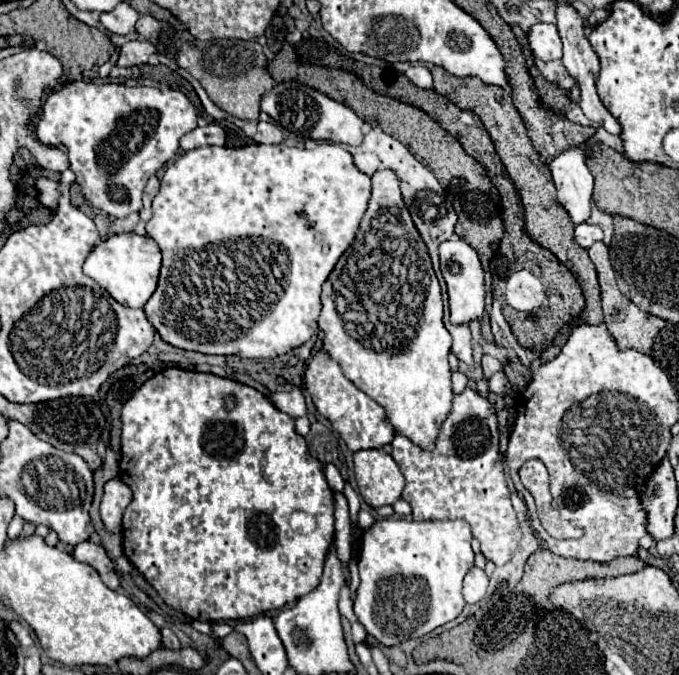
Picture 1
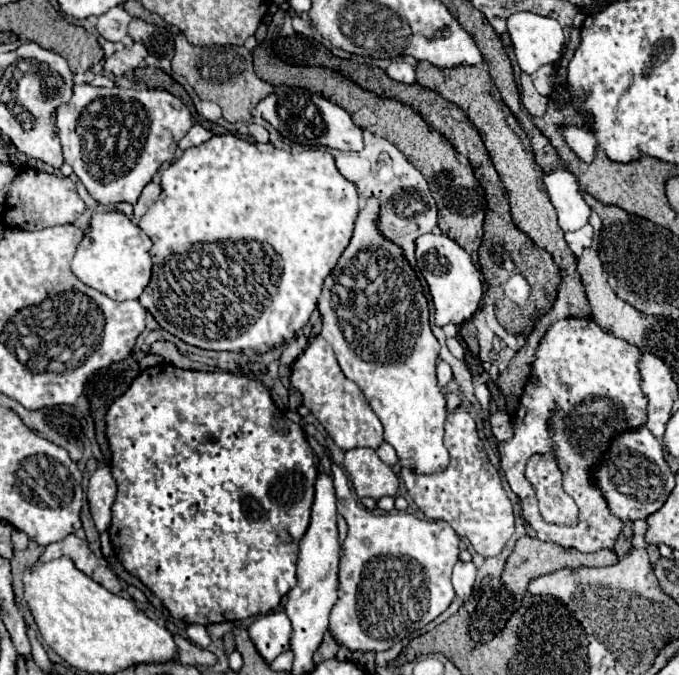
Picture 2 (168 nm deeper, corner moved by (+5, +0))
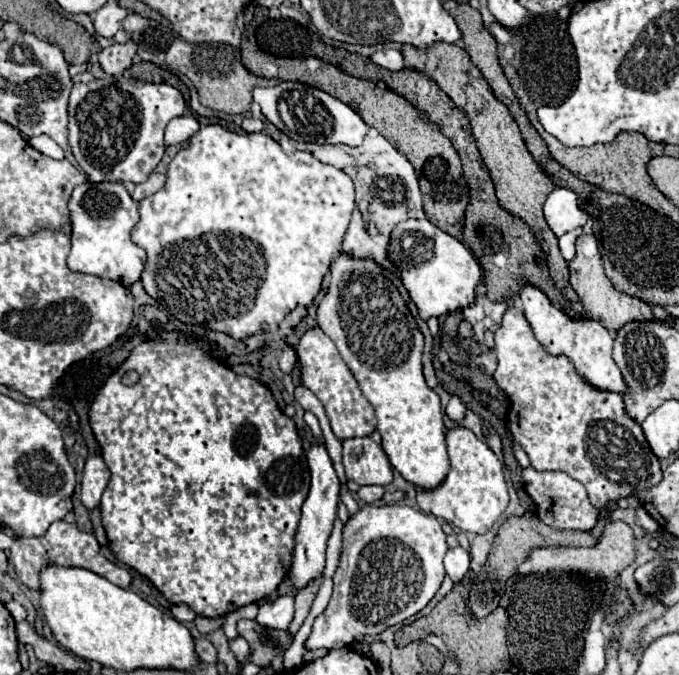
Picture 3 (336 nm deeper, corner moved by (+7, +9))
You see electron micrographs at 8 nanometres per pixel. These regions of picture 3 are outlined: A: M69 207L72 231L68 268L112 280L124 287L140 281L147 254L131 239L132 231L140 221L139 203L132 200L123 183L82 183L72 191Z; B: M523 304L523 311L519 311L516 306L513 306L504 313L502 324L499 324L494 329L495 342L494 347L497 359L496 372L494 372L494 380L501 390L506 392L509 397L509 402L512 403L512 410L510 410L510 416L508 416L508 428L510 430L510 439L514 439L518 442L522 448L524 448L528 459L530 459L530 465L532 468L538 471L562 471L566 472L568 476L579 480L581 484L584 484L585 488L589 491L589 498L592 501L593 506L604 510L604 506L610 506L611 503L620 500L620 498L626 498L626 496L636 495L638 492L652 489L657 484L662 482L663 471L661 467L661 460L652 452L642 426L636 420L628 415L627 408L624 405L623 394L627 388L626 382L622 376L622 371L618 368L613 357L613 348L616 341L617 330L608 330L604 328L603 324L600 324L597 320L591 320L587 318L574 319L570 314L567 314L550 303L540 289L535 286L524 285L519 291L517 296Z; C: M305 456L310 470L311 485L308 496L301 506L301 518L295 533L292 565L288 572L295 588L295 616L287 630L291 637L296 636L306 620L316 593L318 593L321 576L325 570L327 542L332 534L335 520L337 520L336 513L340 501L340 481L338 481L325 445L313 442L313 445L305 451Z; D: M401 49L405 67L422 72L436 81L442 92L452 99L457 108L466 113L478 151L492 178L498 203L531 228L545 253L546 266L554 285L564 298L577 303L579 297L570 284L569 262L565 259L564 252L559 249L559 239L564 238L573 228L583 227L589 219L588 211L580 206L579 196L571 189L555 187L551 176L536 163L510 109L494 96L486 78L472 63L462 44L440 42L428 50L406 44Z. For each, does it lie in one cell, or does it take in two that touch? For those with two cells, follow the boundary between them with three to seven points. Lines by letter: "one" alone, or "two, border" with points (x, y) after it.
A: one
B: two, border (523, 311), (532, 335), (549, 354), (564, 355), (590, 386), (622, 395)
C: two, border (320, 578), (315, 579), (304, 590), (295, 593)
D: two, border (555, 187), (545, 198), (542, 211), (545, 222), (559, 238)

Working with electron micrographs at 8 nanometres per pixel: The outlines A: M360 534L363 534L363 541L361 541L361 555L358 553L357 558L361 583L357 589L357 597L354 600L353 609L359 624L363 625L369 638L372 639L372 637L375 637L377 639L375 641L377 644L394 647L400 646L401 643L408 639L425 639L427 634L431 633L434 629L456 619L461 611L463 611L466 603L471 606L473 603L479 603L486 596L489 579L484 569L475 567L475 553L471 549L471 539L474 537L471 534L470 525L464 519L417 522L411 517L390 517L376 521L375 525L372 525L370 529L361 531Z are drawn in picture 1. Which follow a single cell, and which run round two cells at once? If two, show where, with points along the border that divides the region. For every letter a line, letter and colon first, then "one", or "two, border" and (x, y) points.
A: two, border (474, 565), (464, 575), (461, 583), (461, 593), (466, 602)

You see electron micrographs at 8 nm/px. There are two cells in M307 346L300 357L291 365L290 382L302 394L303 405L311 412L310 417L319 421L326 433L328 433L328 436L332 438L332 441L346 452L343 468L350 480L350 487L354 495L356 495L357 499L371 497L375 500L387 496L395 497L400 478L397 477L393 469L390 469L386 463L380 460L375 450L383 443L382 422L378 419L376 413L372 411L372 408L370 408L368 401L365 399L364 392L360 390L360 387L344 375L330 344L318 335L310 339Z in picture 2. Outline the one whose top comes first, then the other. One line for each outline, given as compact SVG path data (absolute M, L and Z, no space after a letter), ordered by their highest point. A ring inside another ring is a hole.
M318 335L310 339L307 346L300 357L291 365L290 382L302 394L303 405L311 412L310 417L319 421L332 441L345 452L357 447L376 449L383 443L383 426L376 413L370 408L368 401L366 401L364 392L354 381L344 375L336 360L334 350L324 338Z
M357 447L344 456L344 469L357 499L395 497L400 478L378 457L375 449Z

